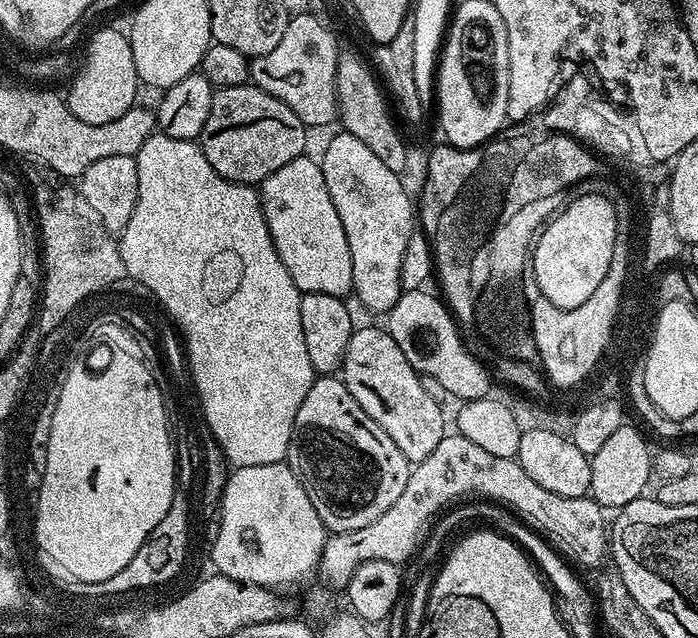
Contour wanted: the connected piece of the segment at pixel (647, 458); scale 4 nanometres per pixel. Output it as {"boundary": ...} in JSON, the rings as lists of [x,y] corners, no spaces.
{"boundary":[[[625,422],[621,428],[614,430],[614,435],[590,457],[590,495],[601,508],[619,510],[630,502],[645,495],[644,487],[654,476],[654,452],[648,449],[644,436],[632,425]]]}

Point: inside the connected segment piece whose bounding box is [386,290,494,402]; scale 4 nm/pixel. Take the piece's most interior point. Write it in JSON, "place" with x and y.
{"place":[425,330]}

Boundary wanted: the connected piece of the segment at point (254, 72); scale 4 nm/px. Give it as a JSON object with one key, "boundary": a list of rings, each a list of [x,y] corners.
{"boundary":[[[311,11],[301,12],[293,15],[286,26],[286,34],[282,34],[282,42],[270,50],[270,54],[253,56],[250,60],[250,80],[256,87],[262,89],[266,94],[286,102],[298,118],[309,129],[324,128],[331,120],[335,121],[338,116],[338,105],[336,102],[336,67],[338,58],[342,51],[341,45],[336,45],[336,36],[319,20],[312,16]]]}

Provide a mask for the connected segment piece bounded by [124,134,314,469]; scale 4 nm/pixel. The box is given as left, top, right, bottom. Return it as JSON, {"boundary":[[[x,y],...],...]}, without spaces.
{"boundary":[[[153,134],[143,146],[136,151],[138,166],[138,202],[134,206],[134,214],[130,214],[130,222],[124,229],[124,260],[126,266],[140,280],[145,280],[157,294],[164,299],[172,310],[171,319],[180,327],[184,335],[183,347],[190,358],[190,366],[195,367],[198,391],[204,392],[206,414],[210,418],[208,428],[213,438],[224,452],[224,459],[233,469],[246,466],[266,466],[279,464],[287,457],[290,438],[294,430],[294,418],[298,414],[298,406],[302,406],[302,398],[310,390],[314,373],[310,366],[310,354],[306,354],[306,338],[302,338],[302,314],[300,298],[302,293],[294,286],[294,278],[286,270],[282,258],[278,258],[278,250],[272,241],[270,230],[266,226],[264,211],[260,205],[260,193],[251,184],[232,184],[219,176],[206,162],[206,154],[202,154],[196,140],[172,138],[165,134]]]}

